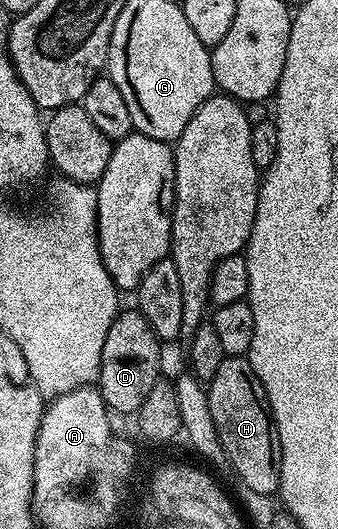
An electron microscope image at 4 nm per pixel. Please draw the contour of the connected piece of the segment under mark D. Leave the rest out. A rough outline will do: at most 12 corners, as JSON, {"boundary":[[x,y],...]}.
{"boundary":[[139,309],[106,332],[98,389],[135,415],[161,377],[162,343]]}

